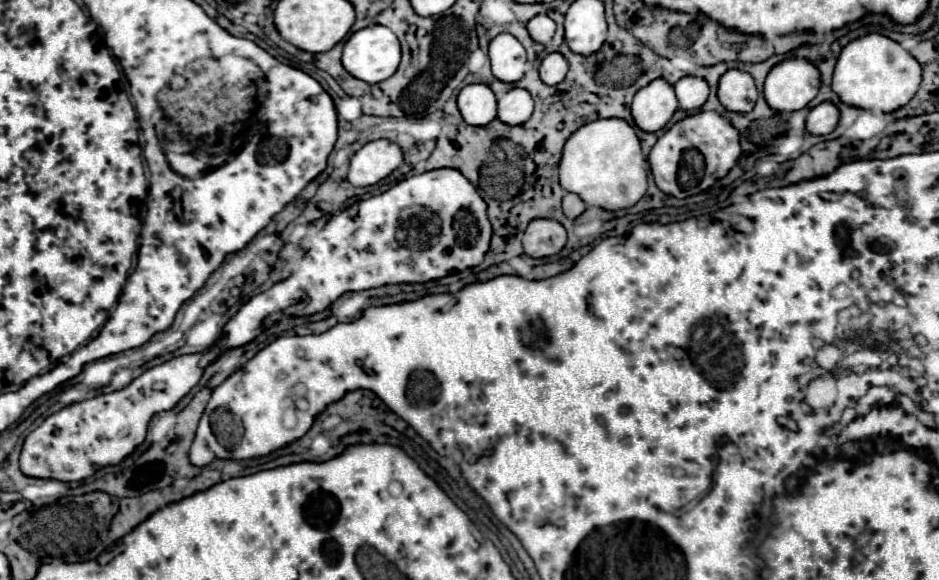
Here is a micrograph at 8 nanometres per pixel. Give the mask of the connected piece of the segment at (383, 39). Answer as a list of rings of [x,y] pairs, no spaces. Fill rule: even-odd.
[[[371,24],[365,30],[353,32],[351,38],[345,42],[341,62],[343,62],[343,68],[351,76],[355,76],[355,78],[359,78],[359,80],[363,80],[367,84],[383,82],[383,80],[387,80],[387,78],[391,78],[395,74],[395,70],[397,70],[397,66],[401,62],[401,48],[399,48],[397,36],[389,28],[385,28],[381,24]]]

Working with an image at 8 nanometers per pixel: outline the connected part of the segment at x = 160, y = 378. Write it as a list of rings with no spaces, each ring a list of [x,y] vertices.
[[[177,356],[143,372],[123,390],[71,404],[45,418],[43,424],[25,438],[21,472],[33,478],[73,482],[89,478],[101,466],[119,464],[145,440],[151,416],[171,410],[193,386],[195,372],[187,372],[187,356]]]

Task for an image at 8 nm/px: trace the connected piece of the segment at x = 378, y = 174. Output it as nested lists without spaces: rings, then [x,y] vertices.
[[[391,140],[367,142],[351,158],[347,180],[353,186],[371,186],[403,164],[401,148]]]

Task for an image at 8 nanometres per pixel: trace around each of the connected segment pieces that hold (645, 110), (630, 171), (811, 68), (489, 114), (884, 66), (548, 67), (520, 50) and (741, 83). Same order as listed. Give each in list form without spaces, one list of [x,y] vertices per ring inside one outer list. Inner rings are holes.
[[[655,78],[653,82],[637,90],[637,94],[633,96],[631,114],[641,130],[657,132],[671,120],[677,108],[679,102],[675,98],[673,86],[663,78]]]
[[[599,118],[581,126],[565,142],[559,178],[567,192],[579,194],[589,206],[621,210],[637,204],[647,192],[647,164],[633,126],[621,118]]]
[[[787,58],[775,64],[765,80],[765,100],[773,110],[805,108],[821,88],[821,72],[809,58]]]
[[[469,84],[457,96],[461,116],[471,126],[485,126],[497,116],[497,100],[487,84]]]
[[[877,32],[851,40],[841,50],[833,74],[833,90],[845,104],[873,112],[893,112],[905,106],[919,90],[919,84],[921,64],[899,42]]]
[[[553,52],[553,54],[547,54],[541,62],[541,68],[539,68],[539,74],[541,74],[541,80],[549,86],[557,86],[565,74],[569,70],[569,62],[565,60],[563,54],[559,52]]]
[[[499,34],[489,44],[491,70],[503,82],[517,82],[529,70],[525,48],[511,34]]]
[[[737,68],[727,70],[719,80],[719,100],[731,112],[749,112],[757,100],[755,80],[749,72],[741,72]]]

